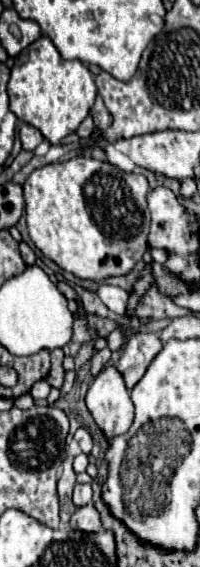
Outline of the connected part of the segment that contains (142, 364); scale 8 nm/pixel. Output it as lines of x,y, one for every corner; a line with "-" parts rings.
135,332
123,348
123,354
117,362
117,370
125,378
127,390
131,390
145,374
149,362
161,352
163,342
153,332

